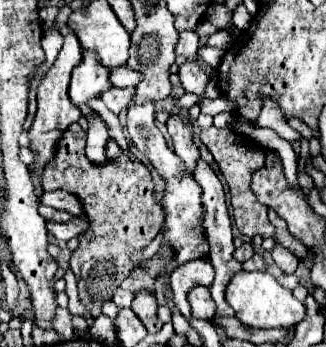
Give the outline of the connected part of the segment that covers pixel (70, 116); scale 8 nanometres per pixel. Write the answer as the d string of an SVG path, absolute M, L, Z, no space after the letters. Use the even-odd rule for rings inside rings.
M69 30L69 34L65 36L65 44L63 44L55 64L49 68L47 76L41 80L39 90L37 90L37 116L33 120L33 126L29 128L29 140L31 140L29 148L35 154L33 166L35 166L37 174L41 174L43 168L53 160L53 154L57 150L57 142L61 140L63 132L81 118L81 110L71 104L69 94L67 94L71 72L73 72L73 68L77 66L79 60L81 60L81 46L77 42L77 36L73 36L71 30Z

